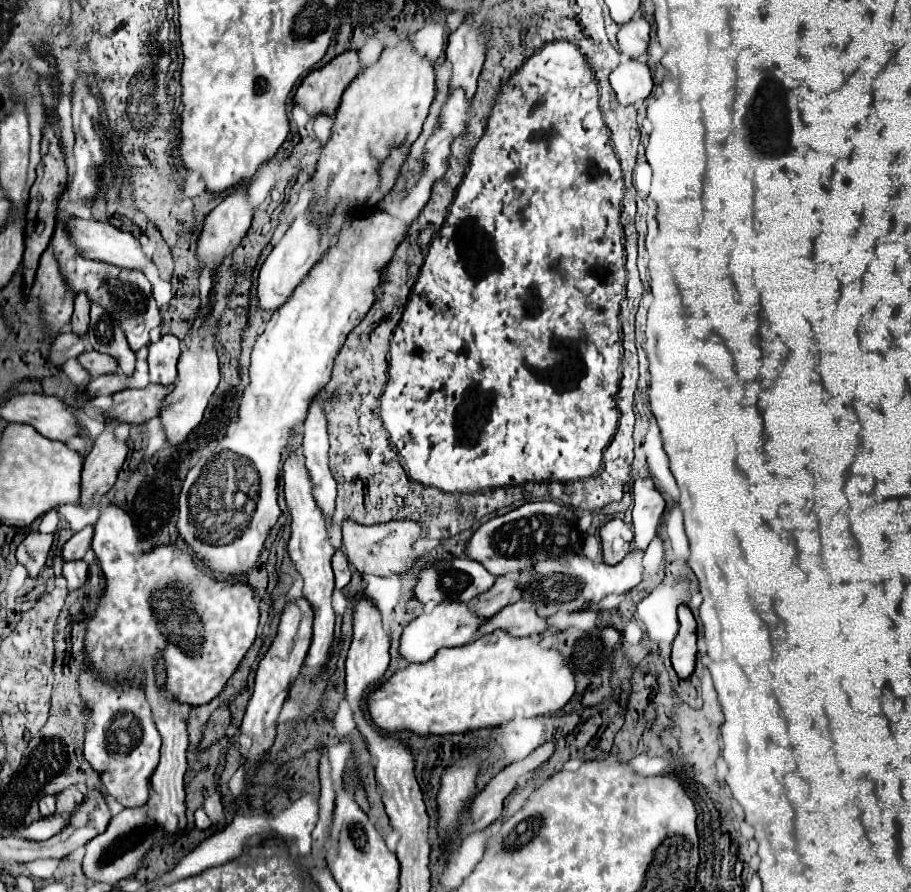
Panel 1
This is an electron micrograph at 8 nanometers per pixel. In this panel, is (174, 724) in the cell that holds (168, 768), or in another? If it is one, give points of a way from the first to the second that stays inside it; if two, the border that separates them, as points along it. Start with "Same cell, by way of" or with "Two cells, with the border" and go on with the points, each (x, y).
Same cell, by way of (168, 756)

